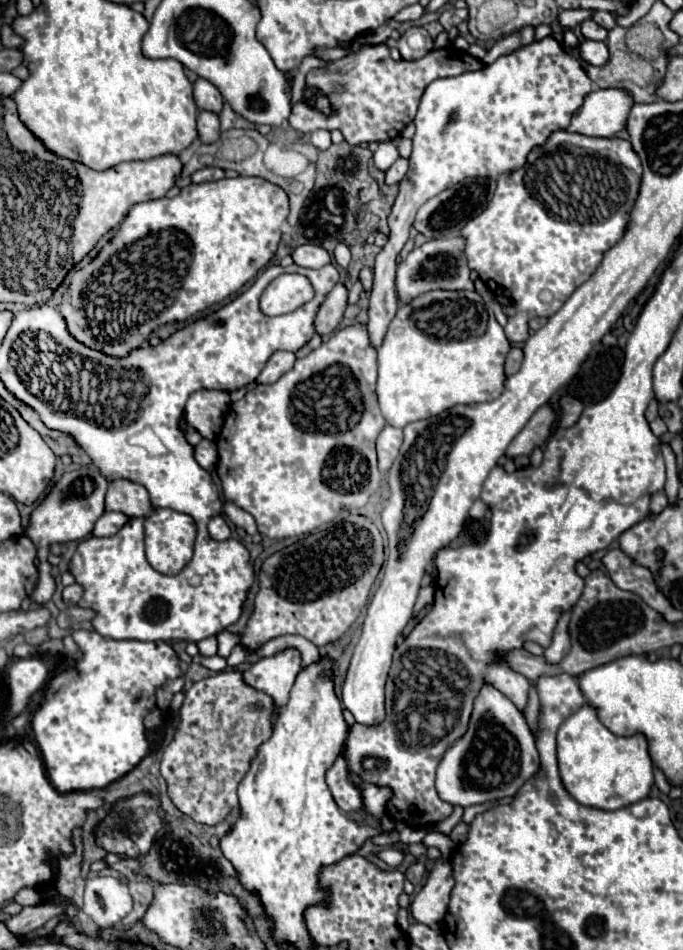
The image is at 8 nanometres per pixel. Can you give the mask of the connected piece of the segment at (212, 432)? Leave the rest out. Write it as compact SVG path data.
M198 390L194 392L184 410L184 418L204 438L216 440L224 424L224 416L230 408L230 396L222 390Z

